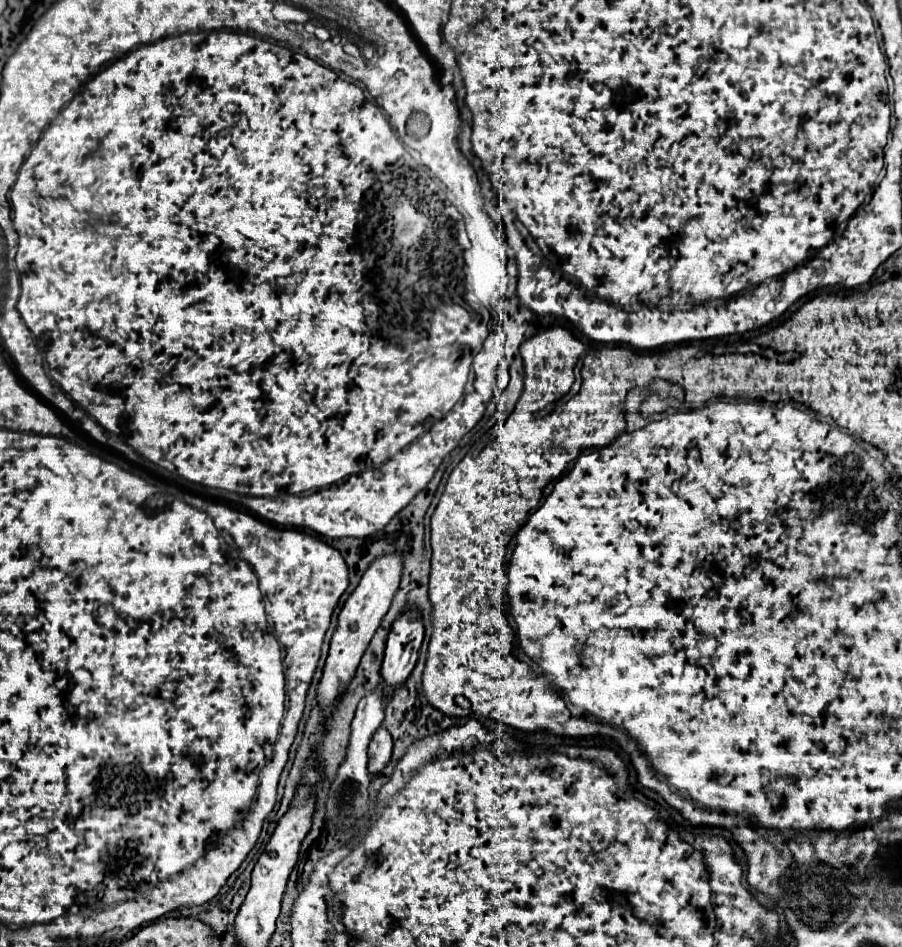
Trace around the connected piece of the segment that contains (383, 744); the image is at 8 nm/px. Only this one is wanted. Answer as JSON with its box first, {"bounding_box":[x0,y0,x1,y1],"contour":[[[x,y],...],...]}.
{"bounding_box":[369,727,393,775],"contour":[[[385,727],[377,729],[369,741],[369,773],[379,775],[381,769],[389,763],[393,751],[393,739]]]}

